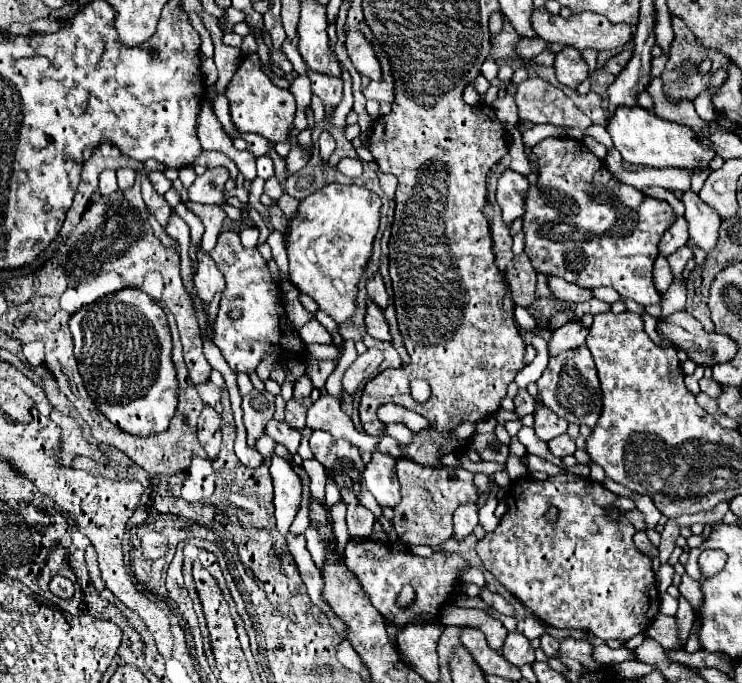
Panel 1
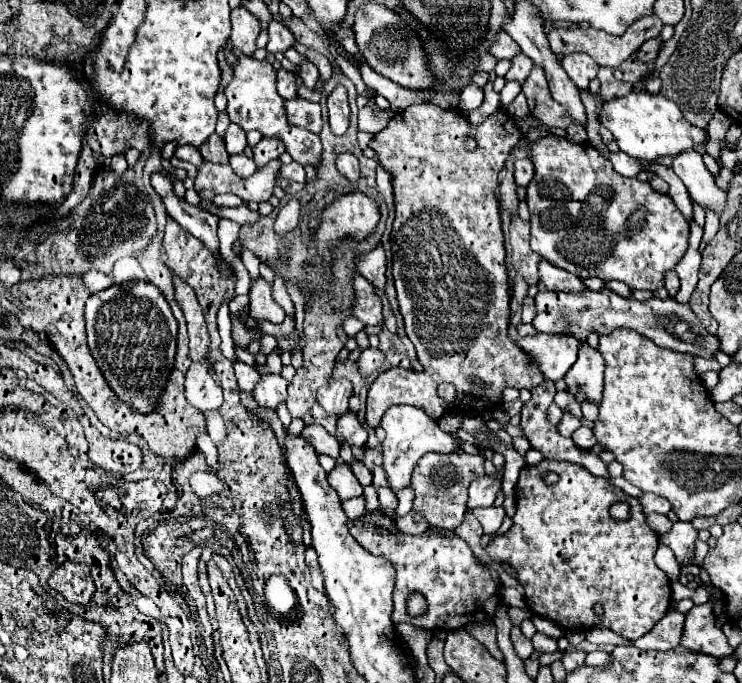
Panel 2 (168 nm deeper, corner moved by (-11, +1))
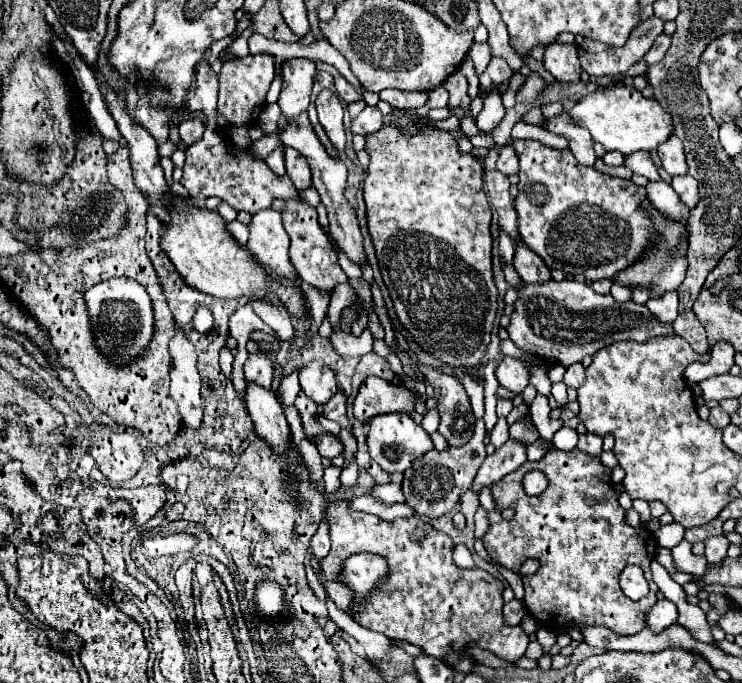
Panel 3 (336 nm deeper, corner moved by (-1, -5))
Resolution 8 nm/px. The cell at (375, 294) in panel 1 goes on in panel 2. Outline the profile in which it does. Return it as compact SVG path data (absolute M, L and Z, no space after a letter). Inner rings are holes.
M381 245L367 255L359 255L357 273L363 275L379 291L385 291L385 283L387 283L385 269L387 269L387 263L385 263L385 253Z

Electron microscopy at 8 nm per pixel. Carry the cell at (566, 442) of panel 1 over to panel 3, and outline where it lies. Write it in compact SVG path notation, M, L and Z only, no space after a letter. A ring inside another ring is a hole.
M593 433L579 435L577 449L585 451L585 453L589 453L589 455L601 455L601 451L603 451L603 437L593 435Z

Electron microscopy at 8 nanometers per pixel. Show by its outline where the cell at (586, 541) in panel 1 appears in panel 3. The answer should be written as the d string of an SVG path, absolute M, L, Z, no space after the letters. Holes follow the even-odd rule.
M551 449L541 461L525 461L517 471L505 475L501 481L491 485L491 495L495 501L495 509L489 511L487 519L489 519L489 529L483 537L485 549L489 551L489 555L499 561L501 565L505 565L507 569L511 569L513 573L519 575L519 569L523 565L525 559L529 557L537 557L541 561L541 569L527 577L521 575L523 585L525 585L525 605L529 609L529 613L539 621L541 627L545 629L563 629L567 623L587 623L587 625L603 625L609 627L611 631L619 633L619 635L633 635L641 629L645 629L645 611L657 601L657 591L659 587L653 583L651 579L651 571L649 571L649 563L655 559L655 551L657 545L653 541L653 533L643 529L643 527L631 527L625 521L625 509L617 503L619 493L613 487L611 481L611 469L605 467L601 463L599 457L587 455L579 449L573 451L559 451L559 449ZM529 471L541 471L545 473L549 485L547 491L543 491L539 497L531 497L523 491L523 475ZM513 507L515 509L515 517L511 521L505 521L501 517L501 511ZM625 565L639 565L645 573L645 579L649 583L649 595L643 597L641 601L631 601L629 597L623 595L621 587L619 587L619 575L625 569Z

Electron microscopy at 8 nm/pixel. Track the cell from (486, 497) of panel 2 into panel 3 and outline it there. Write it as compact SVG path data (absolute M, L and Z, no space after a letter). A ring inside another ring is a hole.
M509 439L505 445L495 449L493 455L487 455L473 481L473 489L479 493L481 487L493 485L497 479L517 469L523 461L527 461L527 445Z

